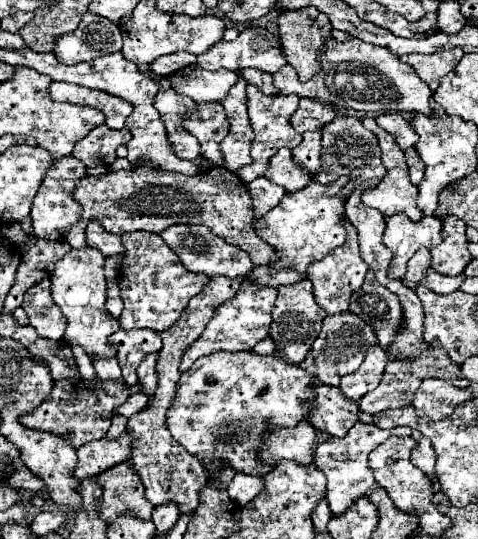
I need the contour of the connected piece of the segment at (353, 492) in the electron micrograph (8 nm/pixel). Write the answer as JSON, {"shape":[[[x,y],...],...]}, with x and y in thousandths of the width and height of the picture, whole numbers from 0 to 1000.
{"shape":[[[745,785],[724,811],[707,814],[707,811],[690,811],[678,822],[665,826],[661,844],[657,844],[657,863],[686,885],[686,900],[682,900],[682,926],[686,937],[695,944],[695,955],[711,955],[720,952],[745,926],[762,922],[770,915],[770,907],[782,904],[782,885],[770,863],[770,840],[778,833],[787,833],[795,822],[803,822],[816,809],[860,809],[862,796],[849,790],[833,790],[822,796],[791,796],[782,785]]]}

